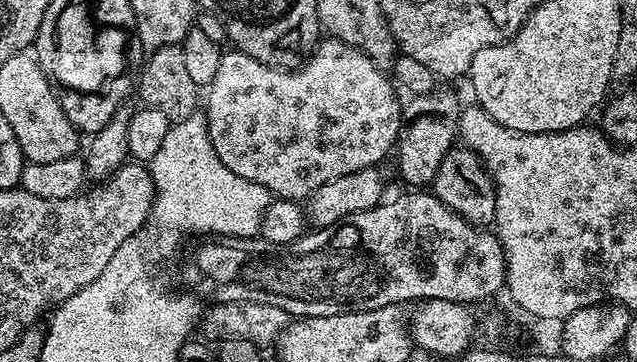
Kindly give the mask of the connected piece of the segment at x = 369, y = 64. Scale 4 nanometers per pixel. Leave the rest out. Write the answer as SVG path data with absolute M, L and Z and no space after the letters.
M333 38L323 39L315 47L314 51L310 53L306 63L302 67L293 70L273 68L237 50L223 51L220 58L220 67L216 69L216 78L212 78L212 82L208 85L207 92L210 93L207 96L205 93L204 96L206 129L210 134L212 146L220 158L220 162L224 166L228 166L228 170L232 170L240 178L244 178L253 184L264 186L275 197L283 200L305 201L316 190L320 190L320 186L332 182L332 178L344 178L344 174L352 174L356 170L364 170L365 168L381 165L381 160L390 151L392 153L395 151L396 145L399 143L399 132L403 124L404 104L403 101L398 101L400 92L396 87L395 81L389 75L386 77L382 72L385 71L375 64L374 61L368 59L360 50L356 50L352 46L348 46L344 42Z

